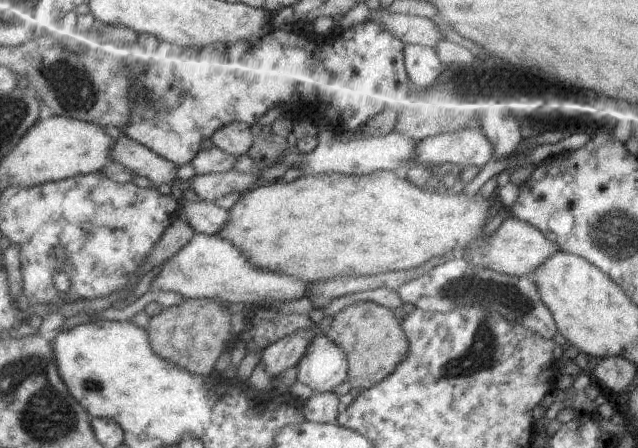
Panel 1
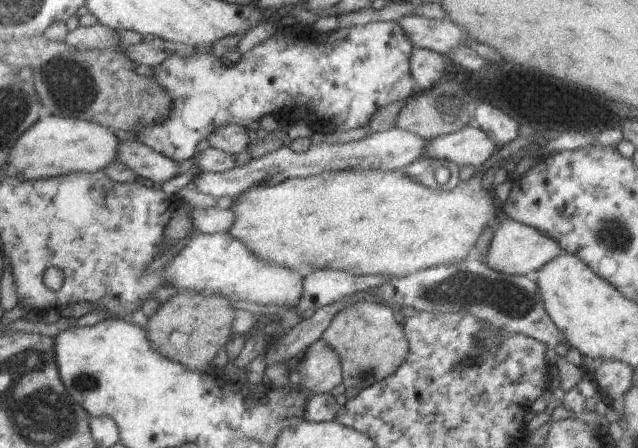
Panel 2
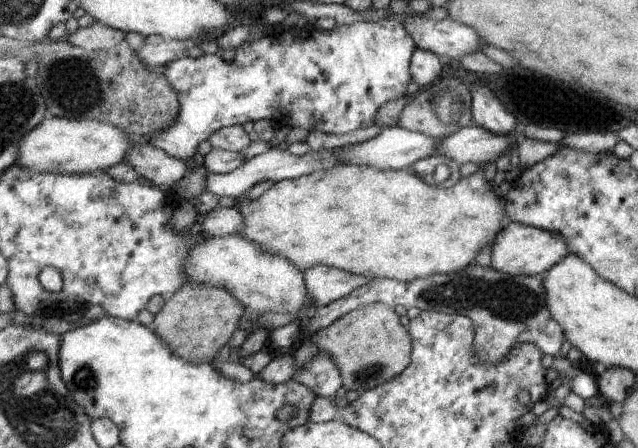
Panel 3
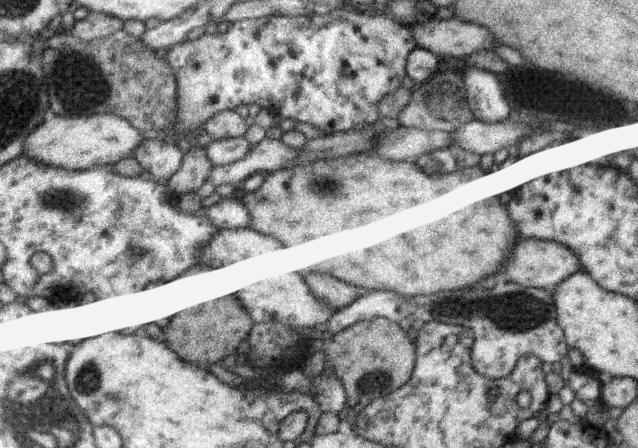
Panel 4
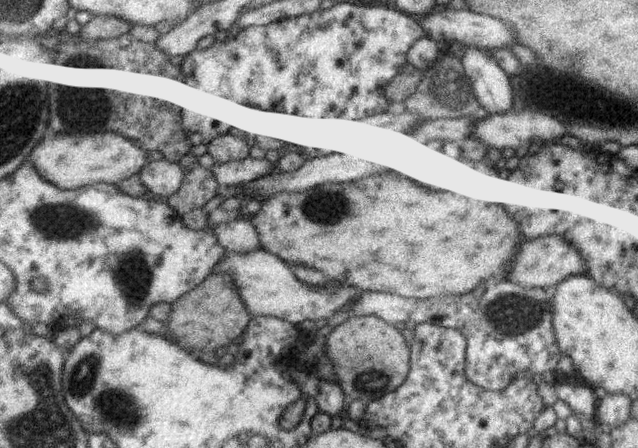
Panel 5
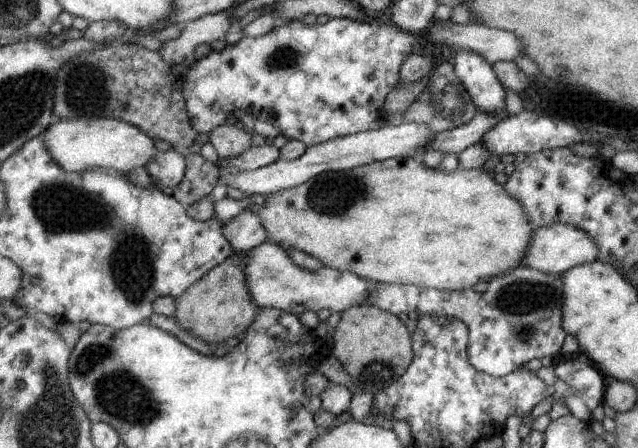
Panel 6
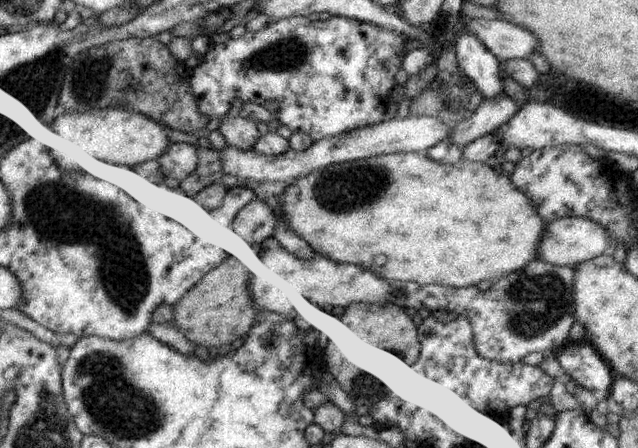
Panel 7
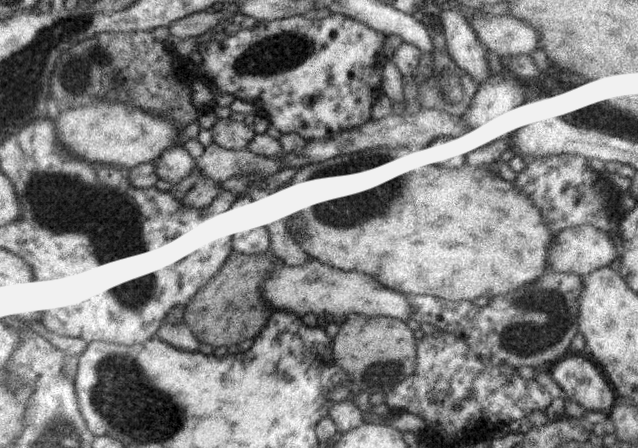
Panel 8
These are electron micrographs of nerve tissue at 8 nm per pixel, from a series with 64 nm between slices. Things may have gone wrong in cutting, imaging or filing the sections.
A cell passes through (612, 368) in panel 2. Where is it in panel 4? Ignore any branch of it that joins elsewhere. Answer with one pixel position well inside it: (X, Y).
(619, 392)

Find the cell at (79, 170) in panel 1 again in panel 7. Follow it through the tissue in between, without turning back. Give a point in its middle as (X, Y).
(117, 136)

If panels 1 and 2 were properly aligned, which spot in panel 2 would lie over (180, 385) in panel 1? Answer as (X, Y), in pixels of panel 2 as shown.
(175, 384)

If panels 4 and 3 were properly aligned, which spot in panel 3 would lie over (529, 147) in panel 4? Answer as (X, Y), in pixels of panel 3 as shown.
(532, 156)

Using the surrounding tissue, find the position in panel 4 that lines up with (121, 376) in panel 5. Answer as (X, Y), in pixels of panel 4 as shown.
(127, 375)

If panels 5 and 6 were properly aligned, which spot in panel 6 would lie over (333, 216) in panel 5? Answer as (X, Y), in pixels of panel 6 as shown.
(336, 203)

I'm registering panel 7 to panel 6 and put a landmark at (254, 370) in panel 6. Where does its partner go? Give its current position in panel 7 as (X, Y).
(246, 381)

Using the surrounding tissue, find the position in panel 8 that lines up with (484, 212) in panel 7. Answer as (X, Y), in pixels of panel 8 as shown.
(484, 221)

